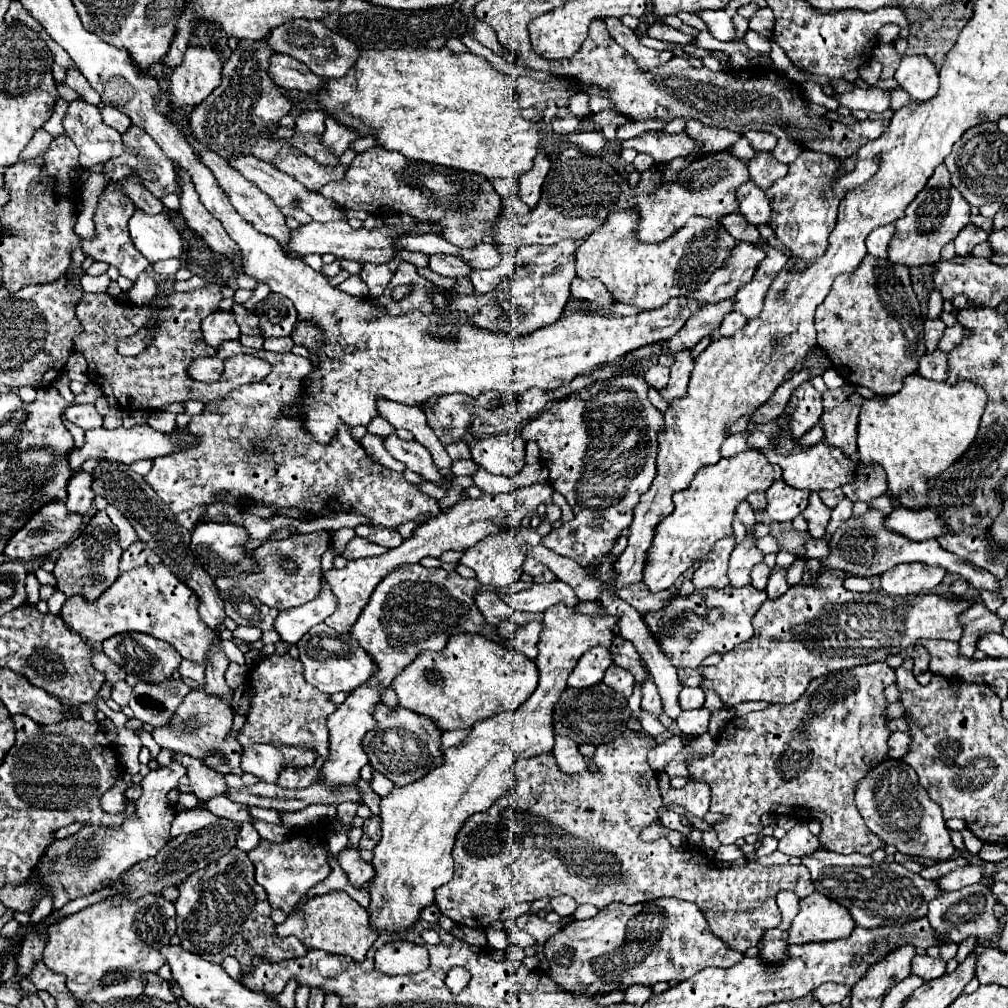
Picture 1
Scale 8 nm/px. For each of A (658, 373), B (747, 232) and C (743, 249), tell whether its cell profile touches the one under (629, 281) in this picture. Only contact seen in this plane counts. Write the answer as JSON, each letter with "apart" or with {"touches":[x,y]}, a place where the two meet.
{"A":"apart","B":{"touches":[726,230]},"C":{"touches":[714,270]}}

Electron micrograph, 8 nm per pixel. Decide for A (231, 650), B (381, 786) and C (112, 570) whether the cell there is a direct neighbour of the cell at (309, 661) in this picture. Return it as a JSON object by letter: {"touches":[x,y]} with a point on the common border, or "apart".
{"A":"apart","B":"apart","C":"apart"}

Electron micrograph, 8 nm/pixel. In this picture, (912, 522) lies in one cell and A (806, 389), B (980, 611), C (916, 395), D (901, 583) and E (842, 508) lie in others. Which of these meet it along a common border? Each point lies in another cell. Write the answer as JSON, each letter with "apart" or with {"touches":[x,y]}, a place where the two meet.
{"A":"apart","B":"apart","C":{"touches":[913,508]},"D":"apart","E":"apart"}

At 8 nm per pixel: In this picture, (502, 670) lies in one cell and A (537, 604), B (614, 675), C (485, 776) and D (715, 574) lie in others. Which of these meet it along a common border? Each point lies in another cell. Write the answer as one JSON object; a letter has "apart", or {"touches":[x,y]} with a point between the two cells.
{"A":"apart","B":"apart","C":{"touches":[520,704]},"D":"apart"}

